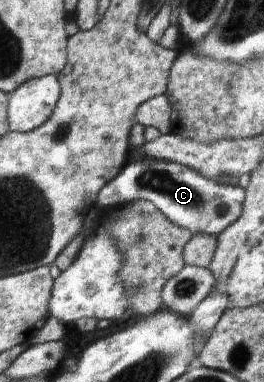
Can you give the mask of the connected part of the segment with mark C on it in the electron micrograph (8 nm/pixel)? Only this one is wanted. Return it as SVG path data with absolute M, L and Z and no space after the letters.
M142 158L133 160L123 173L109 182L99 195L97 206L108 210L144 199L155 204L167 219L194 234L213 234L218 237L243 214L245 190L238 185L212 182L191 168L168 162Z

